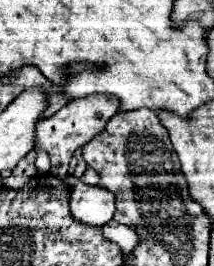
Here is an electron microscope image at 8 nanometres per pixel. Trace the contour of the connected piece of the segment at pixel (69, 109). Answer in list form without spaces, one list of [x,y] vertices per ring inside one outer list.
[[[91,95],[83,99],[73,99],[63,109],[59,109],[55,115],[41,119],[35,127],[35,149],[45,151],[51,157],[51,165],[55,169],[55,177],[63,179],[69,175],[69,161],[75,153],[75,149],[89,143],[95,135],[99,135],[107,121],[119,111],[119,99],[109,95]]]

